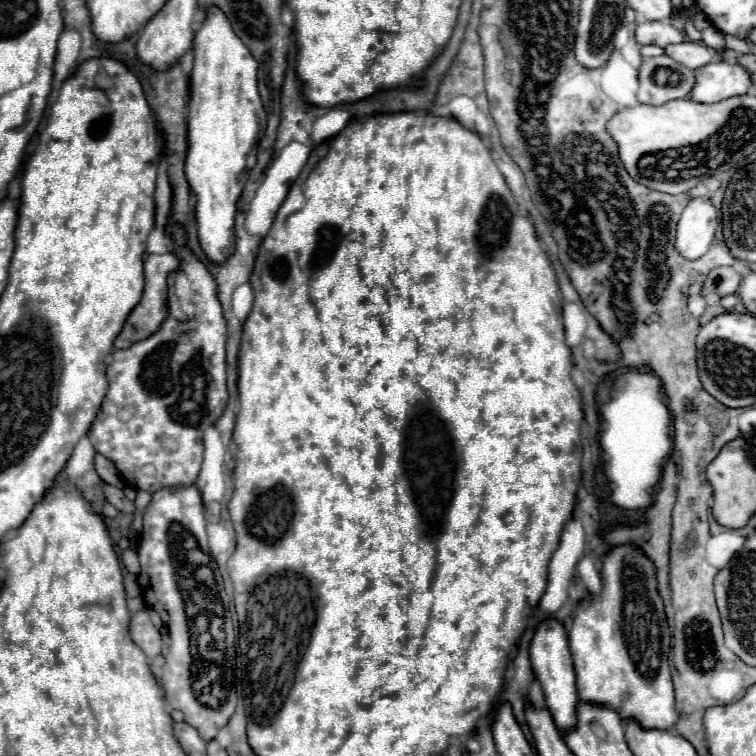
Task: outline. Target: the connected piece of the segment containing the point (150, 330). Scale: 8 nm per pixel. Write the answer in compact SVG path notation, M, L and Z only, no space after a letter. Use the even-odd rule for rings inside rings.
M163 253L163 255L147 255L145 259L145 289L143 289L143 297L137 303L137 307L129 313L129 317L125 319L125 325L119 333L119 337L115 339L115 349L127 349L131 343L141 341L149 335L153 335L165 321L165 317L169 315L167 309L167 275L171 271L177 271L179 261L175 257L175 253Z

